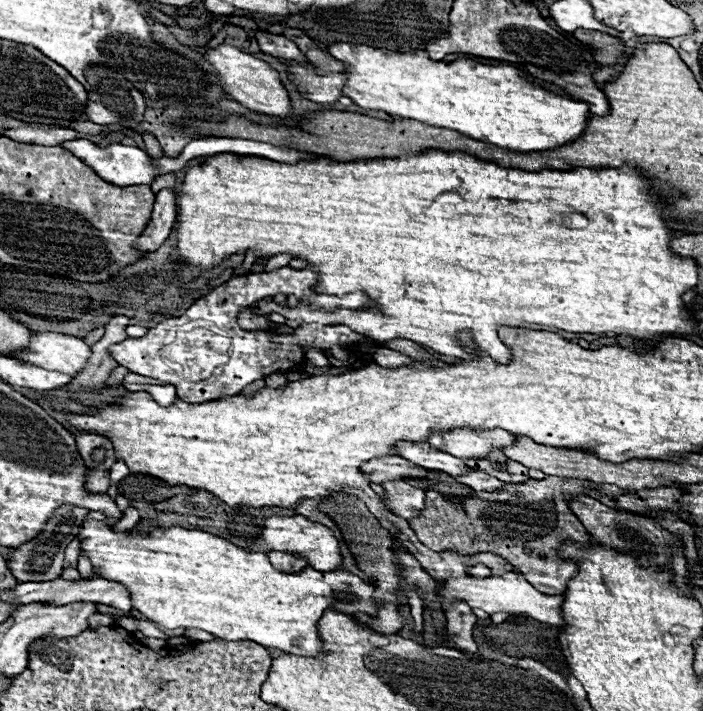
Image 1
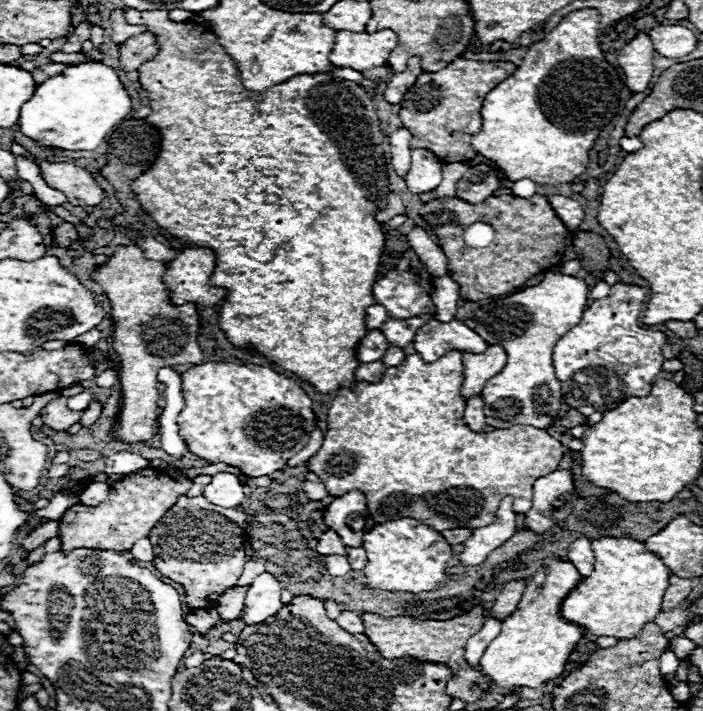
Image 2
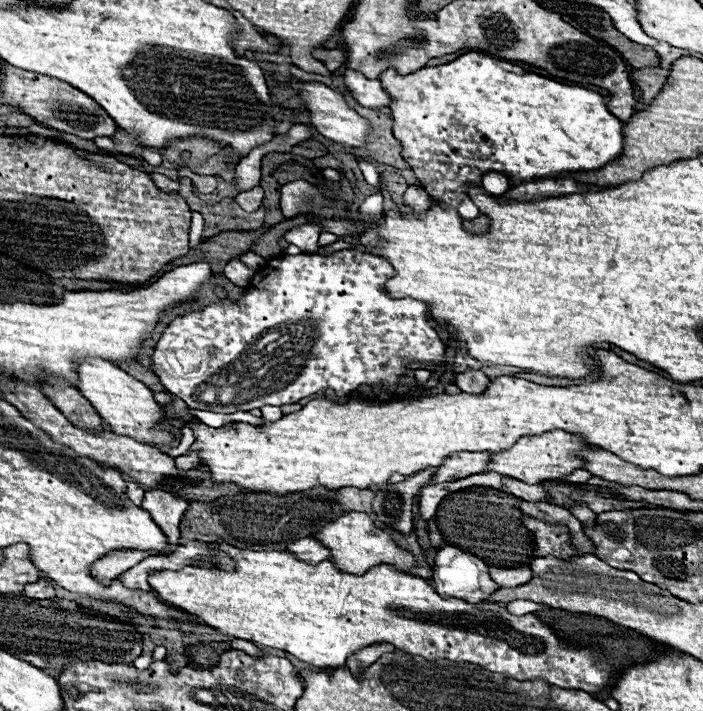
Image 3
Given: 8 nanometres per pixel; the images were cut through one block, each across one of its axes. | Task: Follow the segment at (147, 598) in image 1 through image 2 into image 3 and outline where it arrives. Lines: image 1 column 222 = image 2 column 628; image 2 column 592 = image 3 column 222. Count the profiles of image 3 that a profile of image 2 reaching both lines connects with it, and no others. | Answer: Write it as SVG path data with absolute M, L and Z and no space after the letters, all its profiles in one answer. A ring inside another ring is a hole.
M222 540L216 544L234 560L234 572L210 572L200 566L186 566L178 572L150 572L148 584L164 604L188 612L200 624L214 628L218 634L290 652L298 660L318 668L340 668L346 664L346 658L358 648L370 646L374 642L390 642L396 648L414 656L422 656L426 660L448 658L456 662L470 662L492 672L512 676L516 680L542 678L552 686L568 690L598 692L610 684L614 668L608 662L598 660L600 654L596 650L566 646L534 614L514 616L500 604L470 604L458 598L440 598L424 578L410 576L386 564L376 566L362 576L356 576L340 572L330 560L324 560L318 566L310 566L286 552L234 548ZM488 636L496 636L496 652L488 652Z

